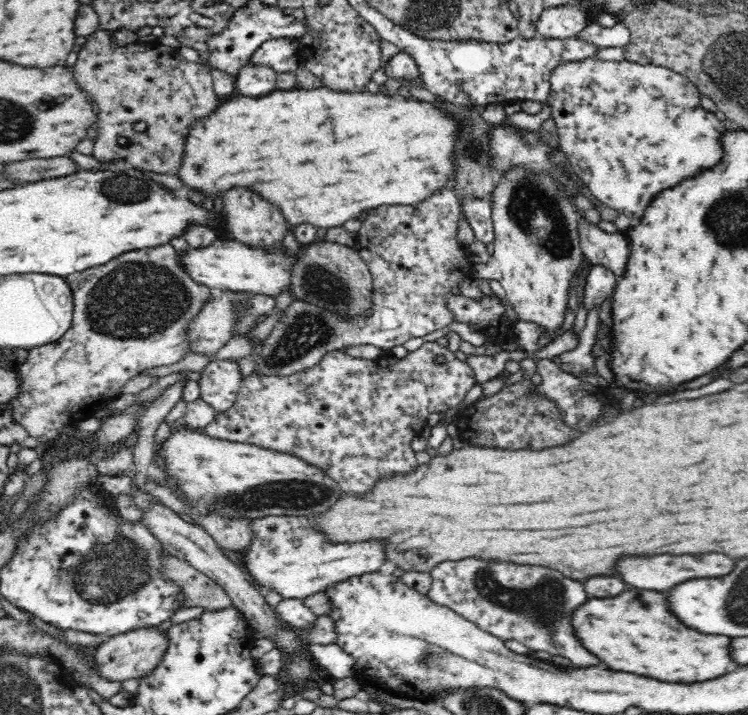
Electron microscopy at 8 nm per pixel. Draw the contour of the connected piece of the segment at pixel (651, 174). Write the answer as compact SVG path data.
M588 58L580 62L570 62L570 64L562 64L552 71L550 75L550 84L552 84L552 92L548 98L548 104L552 107L551 117L557 126L559 146L558 149L567 155L570 165L576 171L576 174L582 179L582 182L588 184L592 194L618 212L628 216L635 223L644 216L646 206L650 200L666 190L676 186L680 180L694 176L698 172L706 171L713 168L716 164L721 162L722 158L722 143L720 143L720 134L728 129L728 123L719 120L714 113L706 111L700 105L701 94L697 87L682 75L682 73L674 72L668 68L660 66L652 66L645 64L633 64L632 62L603 62L596 58Z

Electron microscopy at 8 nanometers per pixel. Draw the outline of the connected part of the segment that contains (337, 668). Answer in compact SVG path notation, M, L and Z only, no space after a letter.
M336 644L307 645L304 654L309 656L310 662L326 669L335 679L356 676L354 670L356 659L346 654Z

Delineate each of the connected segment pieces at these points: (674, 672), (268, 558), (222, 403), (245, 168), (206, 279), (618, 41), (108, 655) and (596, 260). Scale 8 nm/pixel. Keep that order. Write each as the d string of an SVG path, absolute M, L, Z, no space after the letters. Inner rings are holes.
M626 590L616 598L592 598L572 616L574 630L582 640L582 646L596 654L610 670L634 672L638 676L650 676L666 682L702 682L708 678L718 678L726 674L730 664L730 644L728 636L710 636L690 630L680 624L680 620L668 610L666 596L654 590Z
M266 516L251 522L253 538L244 558L244 568L252 585L266 594L274 591L282 599L303 599L316 592L324 592L332 584L349 580L370 572L379 572L386 562L384 546L380 542L358 542L358 544L328 544L324 534L317 532L304 516Z
M224 359L213 360L199 372L197 383L200 398L217 413L230 409L242 383L238 363Z
M316 88L316 90L292 89L290 91L275 90L262 98L250 99L244 96L234 96L222 101L218 108L215 108L210 116L194 120L194 124L186 132L186 142L184 142L184 160L182 168L178 168L178 178L192 190L204 192L208 198L222 196L230 188L250 188L258 192L262 198L272 202L274 206L280 208L284 214L286 222L292 226L300 224L312 224L317 228L332 228L332 226L342 226L346 220L355 218L361 212L375 210L382 205L394 204L416 204L428 198L432 192L436 192L442 186L448 187L448 178L454 176L454 162L452 162L452 152L454 152L454 142L456 134L460 130L460 121L454 115L448 115L444 111L426 102L416 102L416 100L406 100L402 96L382 96L382 94L370 94L370 92L356 92L356 94L344 94L344 92L332 92L328 88Z
M234 240L228 242L212 242L206 248L190 248L182 252L182 271L186 271L195 283L220 290L233 290L234 292L251 292L251 294L269 294L276 296L282 290L289 289L290 268L297 256L288 257L282 247L272 254L264 250L256 250L246 244L238 244Z
M621 20L612 28L604 28L596 22L583 30L575 40L582 40L599 48L623 48L629 44L631 33Z
M154 627L141 628L135 631L118 634L118 636L107 637L107 640L101 646L92 652L92 664L98 671L98 677L108 681L130 680L130 678L139 679L152 672L164 650L169 646L169 641L164 632L159 632Z
M579 218L579 237L583 254L592 265L605 266L617 279L625 275L630 249L624 234L605 232Z

